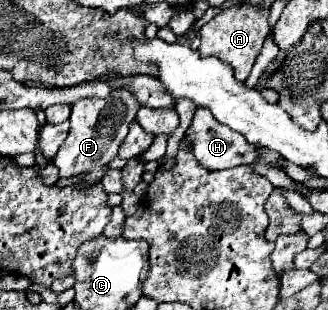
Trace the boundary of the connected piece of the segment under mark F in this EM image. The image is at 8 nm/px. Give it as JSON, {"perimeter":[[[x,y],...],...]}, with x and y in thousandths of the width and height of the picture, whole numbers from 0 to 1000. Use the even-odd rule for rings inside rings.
{"perimeter":[[[341,284],[329,323],[311,323],[311,316],[238,323],[220,342],[207,445],[195,452],[195,471],[165,503],[165,535],[183,548],[183,574],[226,568],[238,555],[268,555],[244,594],[250,600],[293,594],[293,581],[317,568],[323,529],[354,503],[378,439],[390,432],[396,394],[415,381],[421,348],[427,335],[421,323],[409,323],[409,303],[396,303],[390,290],[360,290],[360,284]]]}

